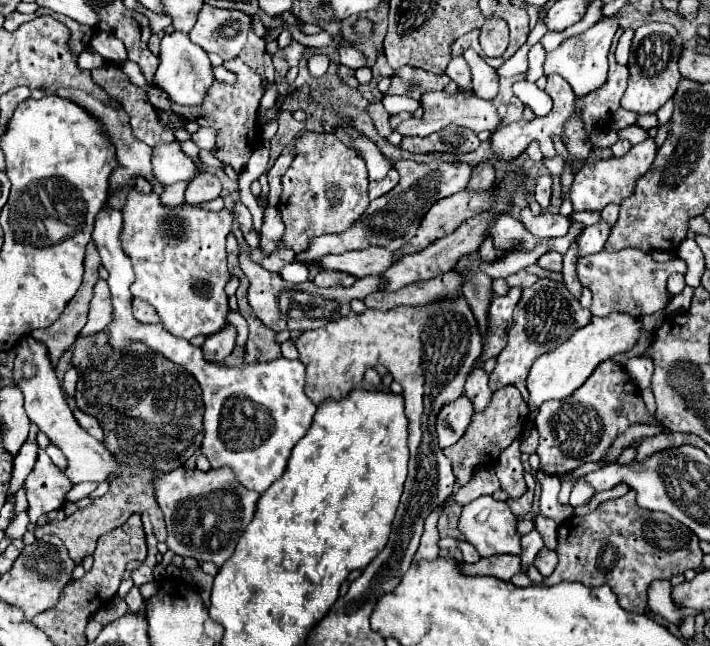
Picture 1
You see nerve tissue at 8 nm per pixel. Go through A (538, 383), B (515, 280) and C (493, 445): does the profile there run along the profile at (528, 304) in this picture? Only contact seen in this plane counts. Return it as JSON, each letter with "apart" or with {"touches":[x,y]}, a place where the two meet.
{"A":{"touches":[549,352]},"B":{"touches":[531,286]},"C":{"touches":[516,388]}}

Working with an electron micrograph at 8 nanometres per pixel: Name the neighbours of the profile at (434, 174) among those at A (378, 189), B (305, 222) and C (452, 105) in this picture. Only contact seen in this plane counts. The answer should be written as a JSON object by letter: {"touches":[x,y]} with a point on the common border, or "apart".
{"A":{"touches":[392,187]},"B":{"touches":[337,232]},"C":"apart"}

